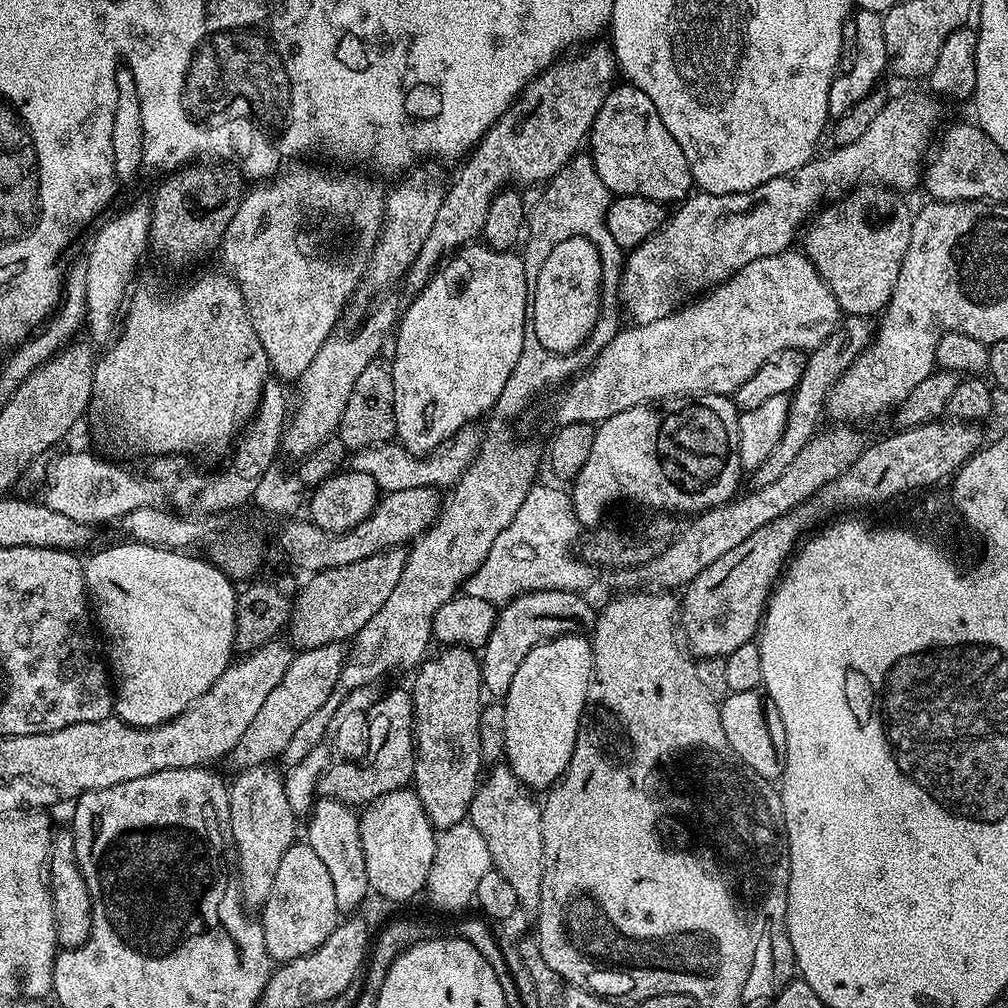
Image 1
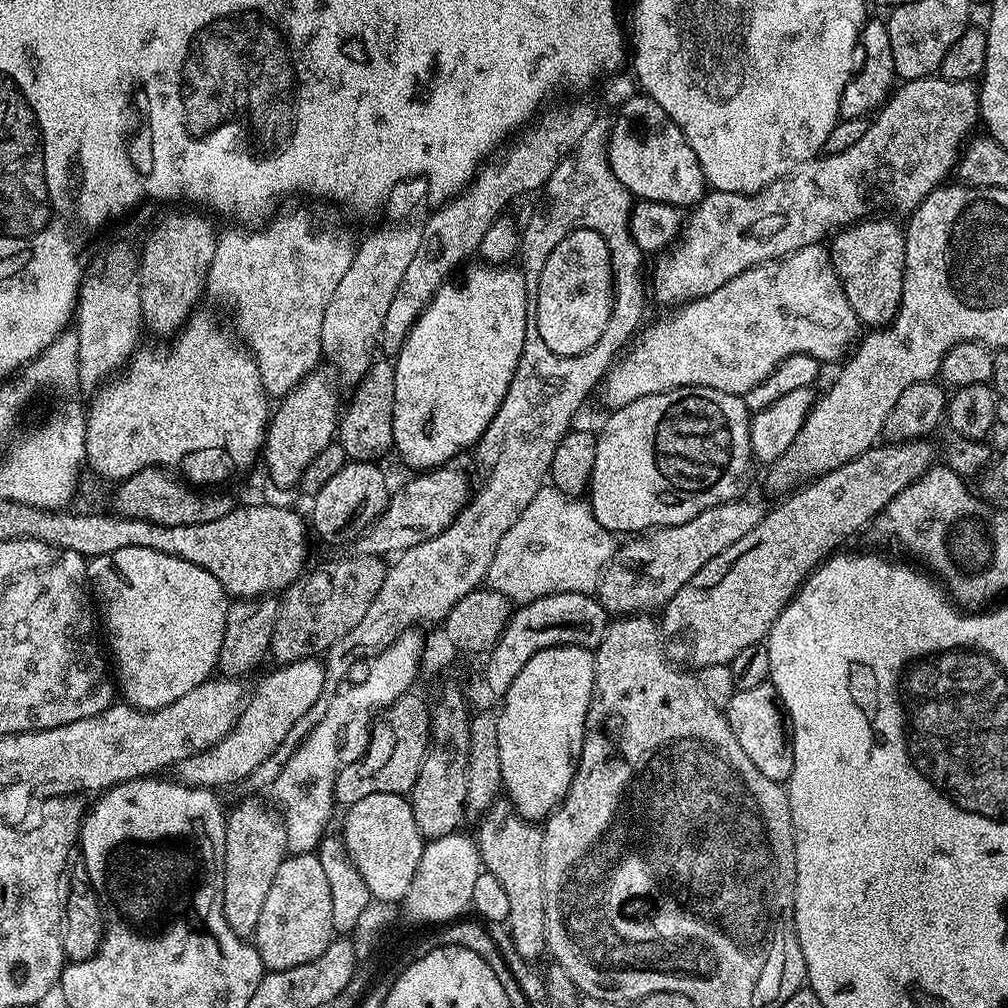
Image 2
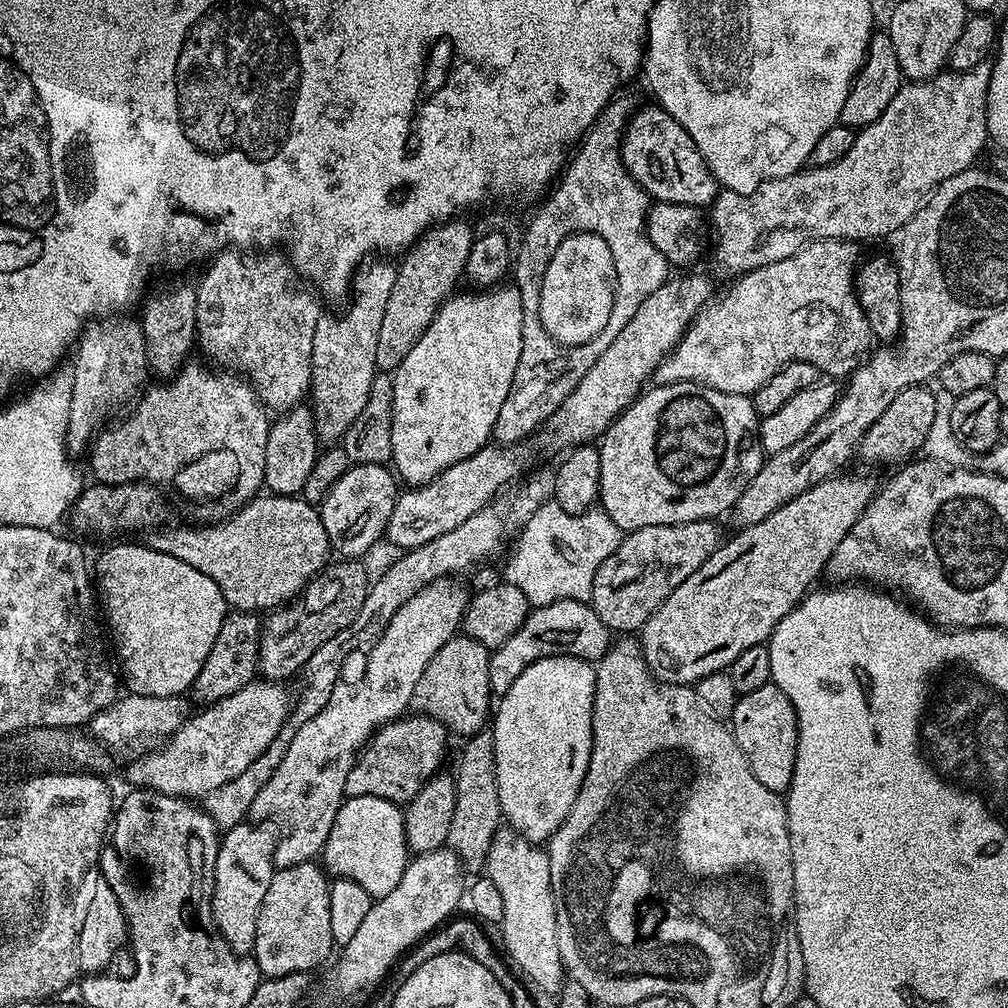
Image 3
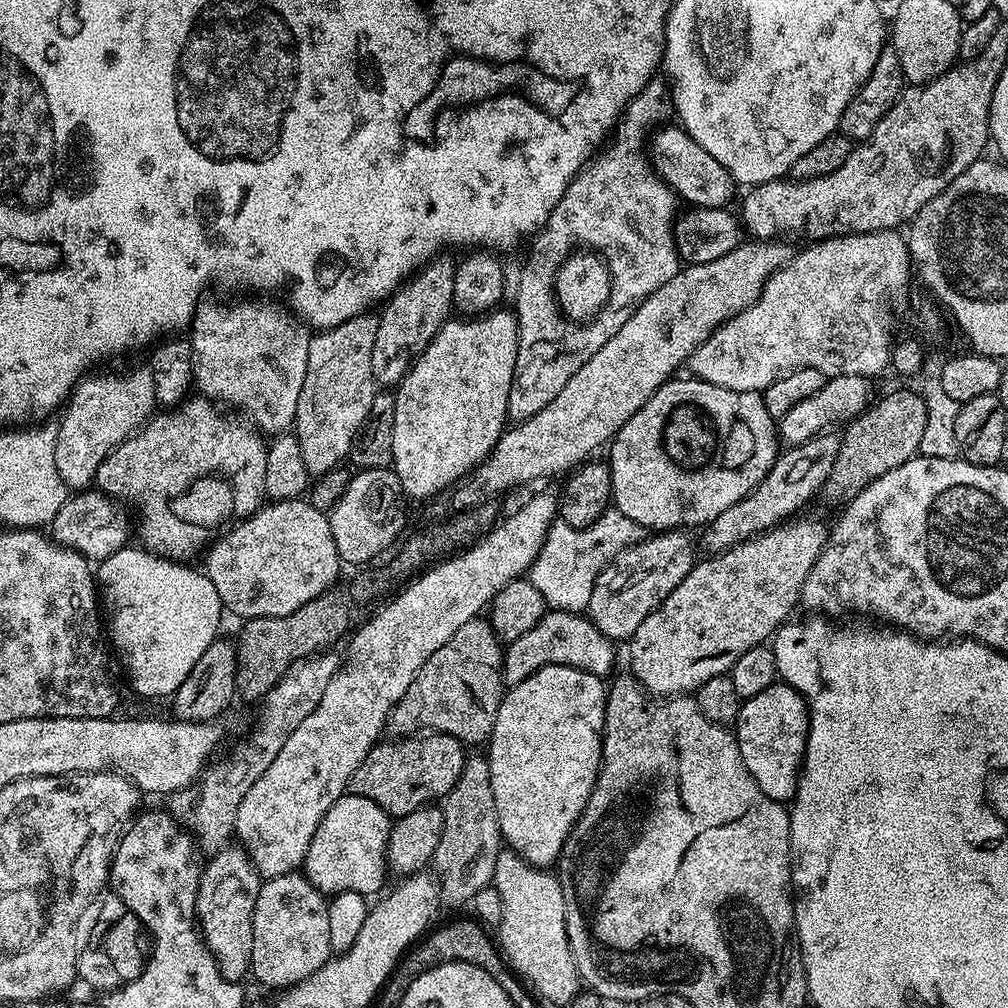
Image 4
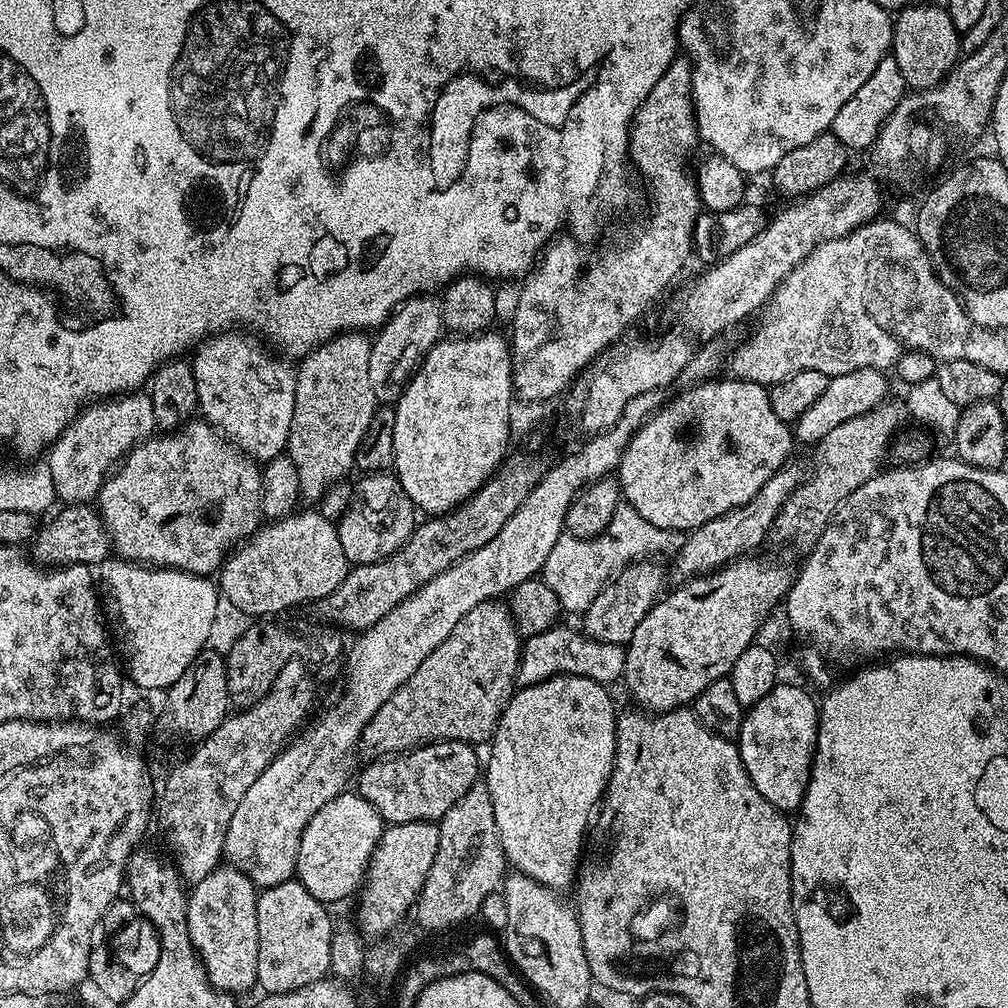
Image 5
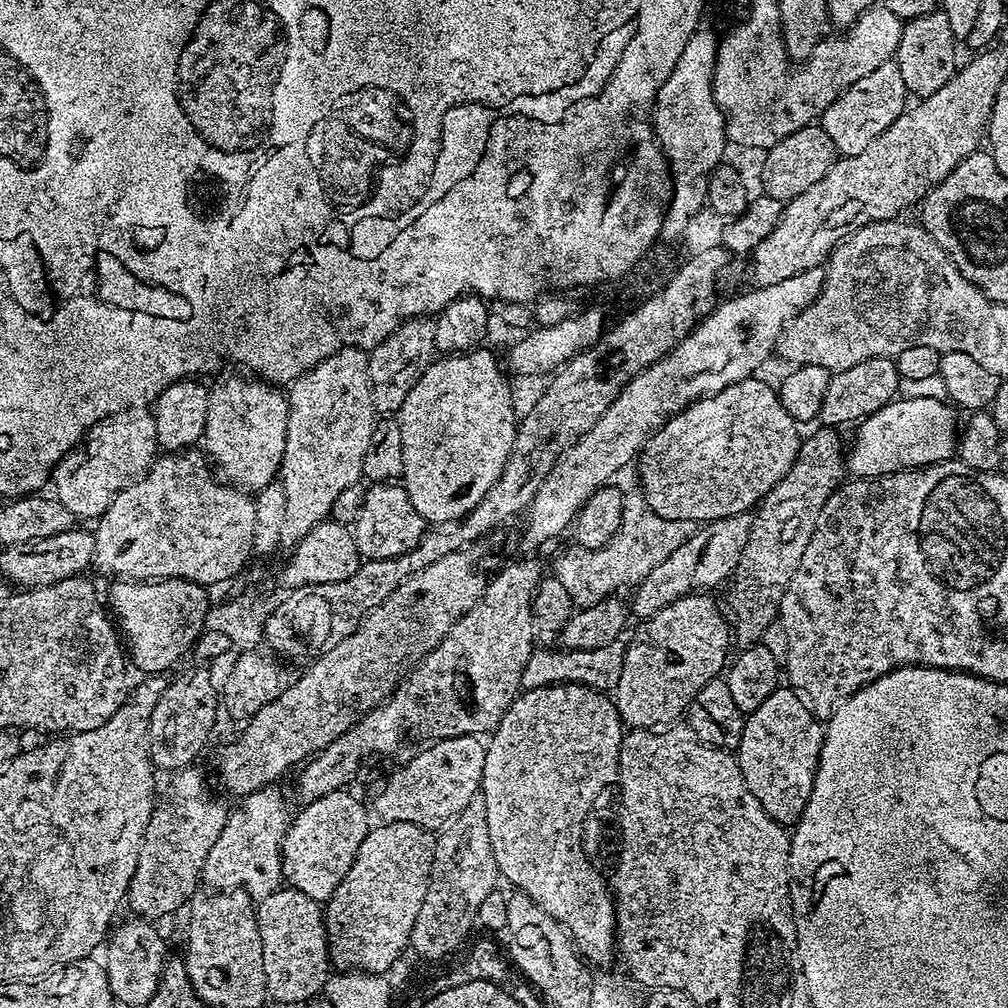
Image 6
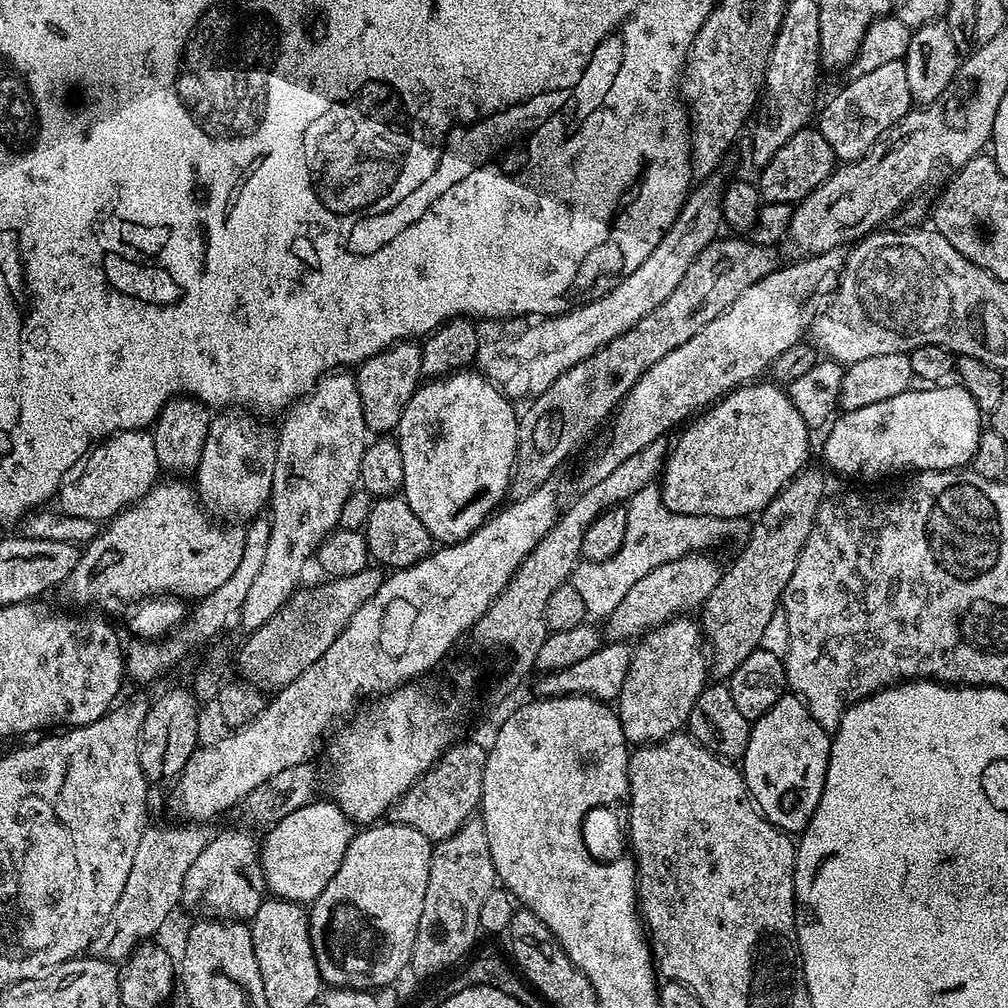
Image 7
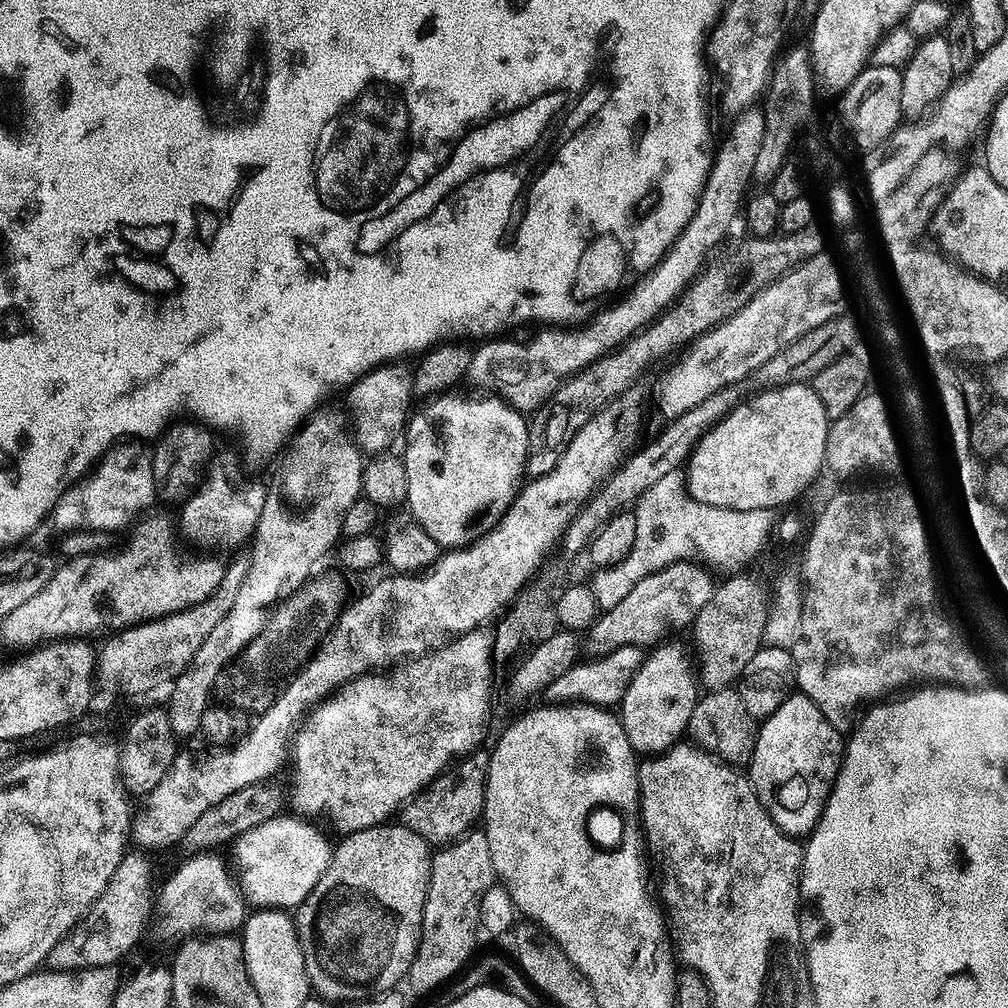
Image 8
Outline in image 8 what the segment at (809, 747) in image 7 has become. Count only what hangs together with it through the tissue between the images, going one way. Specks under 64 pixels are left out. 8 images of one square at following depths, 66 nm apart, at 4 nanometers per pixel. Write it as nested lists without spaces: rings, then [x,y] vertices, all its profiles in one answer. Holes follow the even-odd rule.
[[[790,694],[774,714],[770,714],[759,725],[754,742],[752,758],[746,765],[746,775],[752,781],[752,789],[756,791],[768,816],[780,829],[790,837],[804,838],[815,828],[822,814],[824,804],[832,792],[832,784],[840,773],[840,761],[844,759],[845,741],[840,740],[841,731],[833,727],[822,712],[814,706],[814,702],[803,694]]]

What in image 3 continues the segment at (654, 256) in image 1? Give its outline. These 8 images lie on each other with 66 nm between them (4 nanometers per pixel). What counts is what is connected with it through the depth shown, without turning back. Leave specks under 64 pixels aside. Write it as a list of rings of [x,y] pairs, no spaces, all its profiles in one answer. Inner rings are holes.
[[[985,62],[965,72],[945,70],[939,76],[932,76],[928,80],[901,83],[898,94],[894,94],[890,106],[886,106],[886,110],[876,121],[856,132],[854,146],[850,146],[850,151],[843,158],[838,158],[838,162],[834,162],[830,166],[822,166],[821,168],[805,166],[799,172],[789,176],[767,180],[762,182],[758,186],[758,190],[754,190],[749,196],[727,190],[721,191],[710,205],[710,228],[714,233],[714,248],[716,244],[717,262],[728,272],[743,274],[745,272],[753,272],[755,268],[761,268],[767,264],[782,262],[782,258],[790,258],[794,254],[798,254],[800,248],[804,248],[814,242],[822,242],[823,240],[861,242],[860,240],[872,240],[875,236],[888,236],[891,232],[893,234],[899,233],[908,225],[910,218],[914,218],[916,211],[925,204],[928,197],[931,196],[939,184],[946,182],[946,178],[954,178],[954,174],[962,174],[962,170],[973,167],[979,161],[976,159],[979,158],[980,151],[984,148],[984,143],[989,143],[990,140],[988,135],[988,119],[986,118],[986,102],[988,101],[988,91],[990,90],[991,73],[991,63]]]

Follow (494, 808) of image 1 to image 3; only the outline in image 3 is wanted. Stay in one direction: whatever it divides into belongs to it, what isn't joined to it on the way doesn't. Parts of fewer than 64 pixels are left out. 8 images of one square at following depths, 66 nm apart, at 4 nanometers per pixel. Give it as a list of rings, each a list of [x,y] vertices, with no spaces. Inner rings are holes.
[[[502,826],[490,842],[486,875],[502,893],[504,918],[498,925],[498,931],[504,935],[503,951],[506,956],[508,951],[507,959],[533,989],[541,988],[544,992],[559,993],[566,983],[566,973],[562,954],[558,952],[556,903],[552,893],[547,851],[541,845],[533,844],[522,833],[515,832],[513,828]]]

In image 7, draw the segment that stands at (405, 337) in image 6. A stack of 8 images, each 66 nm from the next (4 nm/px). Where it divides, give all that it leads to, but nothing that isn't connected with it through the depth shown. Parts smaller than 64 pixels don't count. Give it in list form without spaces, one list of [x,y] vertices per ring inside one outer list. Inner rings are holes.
[[[402,340],[398,344],[393,344],[385,352],[370,357],[355,369],[358,394],[362,398],[364,421],[368,423],[369,433],[388,434],[399,425],[410,398],[422,383],[421,366],[421,345],[412,340]]]

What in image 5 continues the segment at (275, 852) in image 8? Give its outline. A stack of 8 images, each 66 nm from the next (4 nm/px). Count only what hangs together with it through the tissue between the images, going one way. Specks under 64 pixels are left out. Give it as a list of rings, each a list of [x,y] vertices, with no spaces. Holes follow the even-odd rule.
[[[352,790],[341,792],[339,796],[326,802],[303,828],[297,852],[295,879],[325,906],[332,906],[335,900],[346,899],[350,892],[355,893],[358,886],[363,885],[368,863],[385,827],[384,819],[380,817],[378,810],[374,810],[374,806],[370,806],[370,802],[366,802],[366,798]]]

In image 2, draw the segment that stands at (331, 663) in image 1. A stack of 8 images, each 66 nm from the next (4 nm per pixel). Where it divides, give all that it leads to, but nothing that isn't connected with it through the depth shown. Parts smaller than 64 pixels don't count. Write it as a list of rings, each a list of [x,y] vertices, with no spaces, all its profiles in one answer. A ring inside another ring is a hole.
[[[319,659],[290,660],[281,663],[280,668],[264,677],[256,689],[251,689],[236,726],[231,728],[216,744],[211,744],[202,752],[194,752],[179,764],[174,772],[181,784],[195,788],[221,790],[227,784],[247,781],[262,762],[278,750],[286,734],[293,730],[294,724],[322,694],[324,685],[324,666]]]

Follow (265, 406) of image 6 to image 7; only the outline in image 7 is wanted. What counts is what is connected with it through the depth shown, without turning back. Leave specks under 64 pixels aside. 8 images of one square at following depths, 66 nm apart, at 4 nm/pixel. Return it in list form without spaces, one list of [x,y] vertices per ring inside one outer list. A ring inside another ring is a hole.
[[[224,410],[211,417],[206,446],[202,448],[200,465],[194,473],[199,503],[209,513],[256,518],[272,499],[276,440],[256,428],[247,415],[251,416],[244,410]]]

